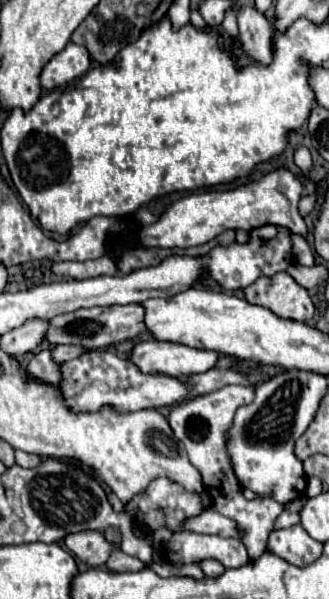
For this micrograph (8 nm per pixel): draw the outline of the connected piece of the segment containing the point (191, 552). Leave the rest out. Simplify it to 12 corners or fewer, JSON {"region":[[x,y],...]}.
{"region":[[172,533],[166,555],[174,565],[216,559],[246,565],[238,539]]}

